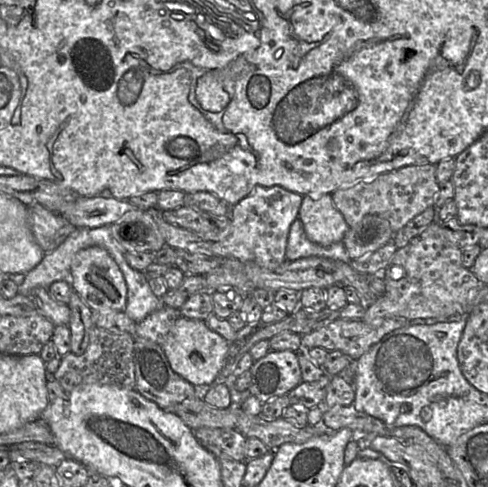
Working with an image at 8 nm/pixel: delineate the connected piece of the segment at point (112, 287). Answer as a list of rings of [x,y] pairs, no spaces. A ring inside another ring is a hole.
[[[92,246],[80,250],[72,260],[69,281],[73,291],[92,311],[116,310],[124,312],[127,303],[127,284],[119,266],[105,249]]]

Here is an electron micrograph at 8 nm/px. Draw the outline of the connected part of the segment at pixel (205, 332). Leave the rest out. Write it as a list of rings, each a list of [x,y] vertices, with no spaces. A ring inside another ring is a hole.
[[[179,317],[162,345],[172,370],[195,387],[211,385],[218,377],[229,350],[229,342],[210,330],[203,320]]]

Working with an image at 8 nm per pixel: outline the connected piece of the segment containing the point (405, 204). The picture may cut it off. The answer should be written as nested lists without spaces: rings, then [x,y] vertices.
[[[433,164],[412,165],[371,179],[363,179],[353,186],[333,192],[332,200],[349,227],[357,225],[367,215],[377,215],[388,220],[396,233],[414,217],[435,206],[440,191],[436,168]]]

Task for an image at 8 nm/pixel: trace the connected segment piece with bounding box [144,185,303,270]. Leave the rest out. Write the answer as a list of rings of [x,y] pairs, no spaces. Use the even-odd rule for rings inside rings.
[[[279,185],[256,186],[254,190],[231,208],[231,233],[221,241],[210,241],[194,232],[169,223],[157,206],[144,210],[156,222],[167,245],[193,253],[222,258],[235,258],[275,270],[286,261],[286,245],[292,223],[298,218],[303,196]]]

